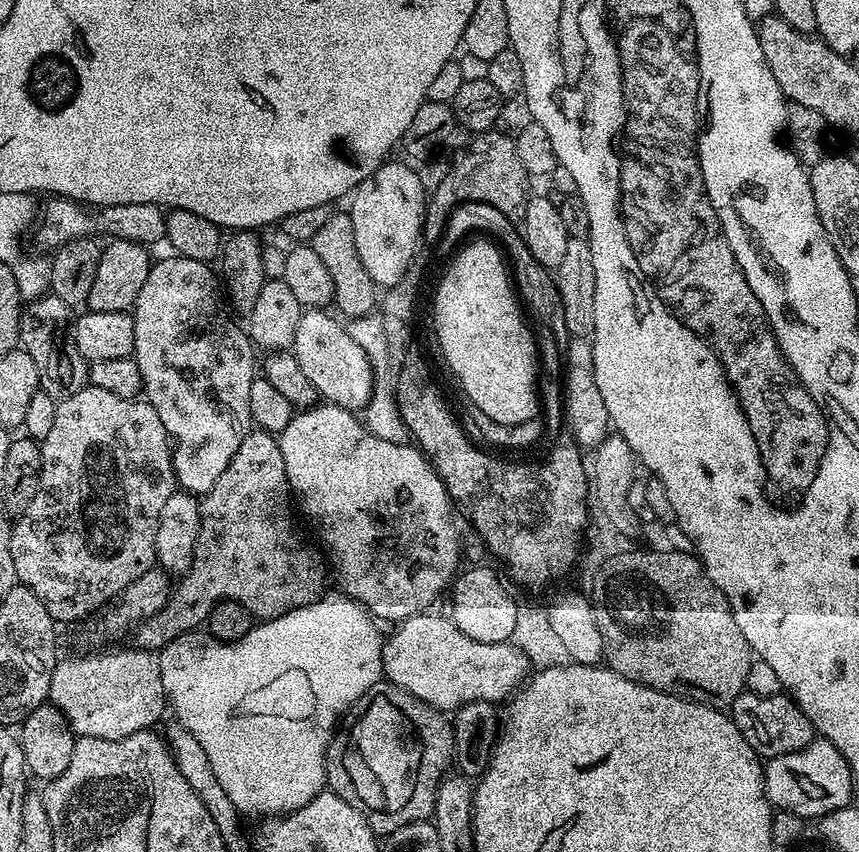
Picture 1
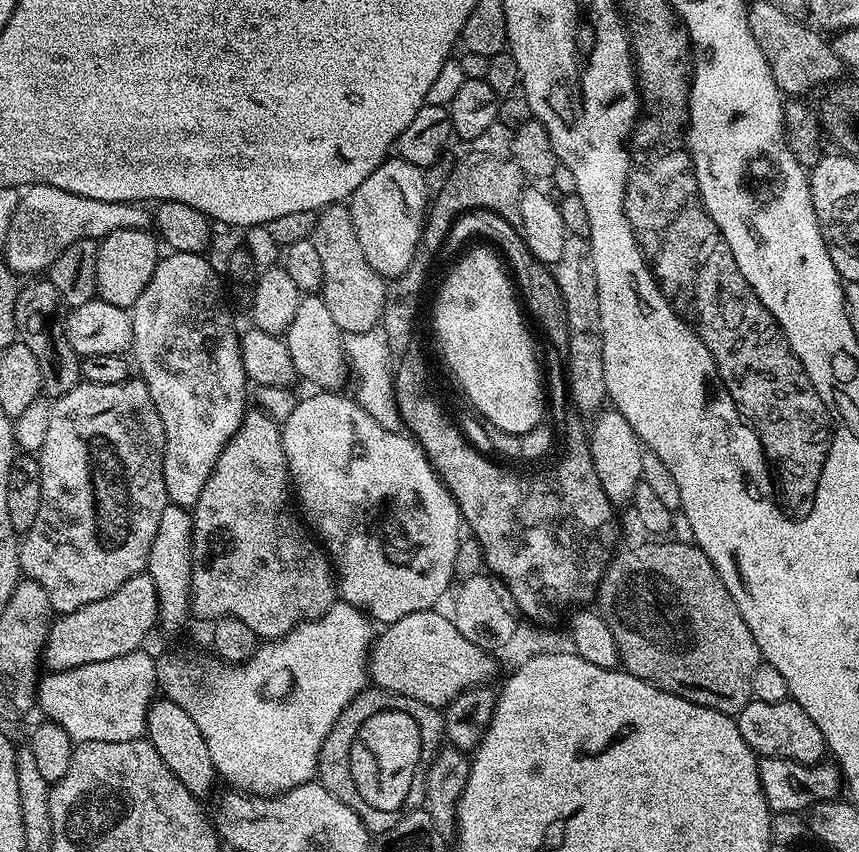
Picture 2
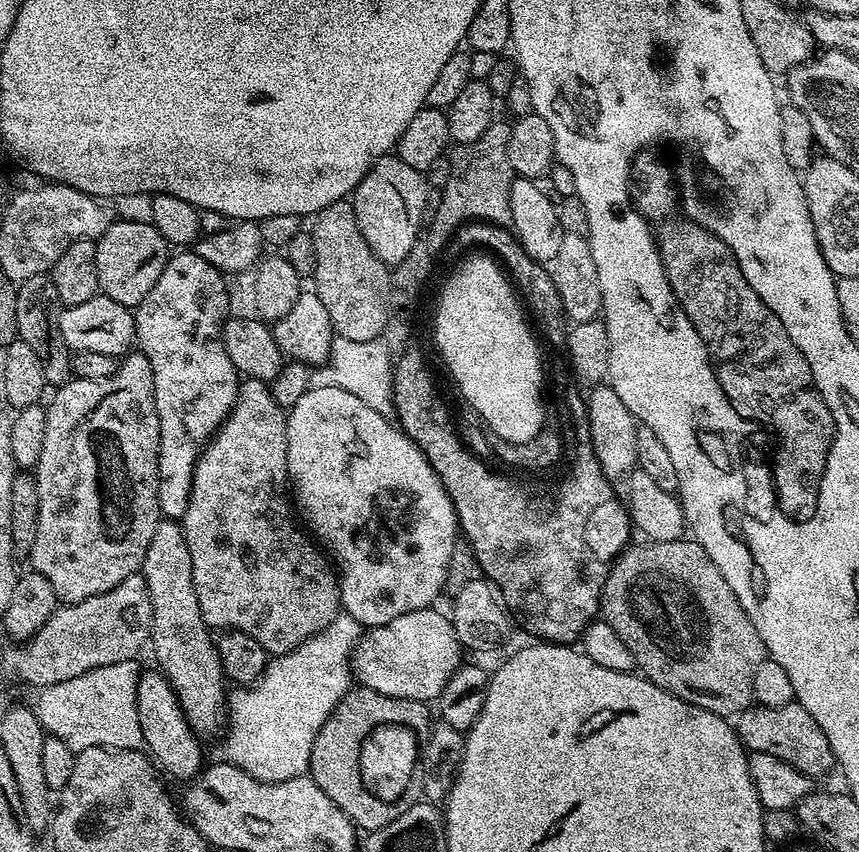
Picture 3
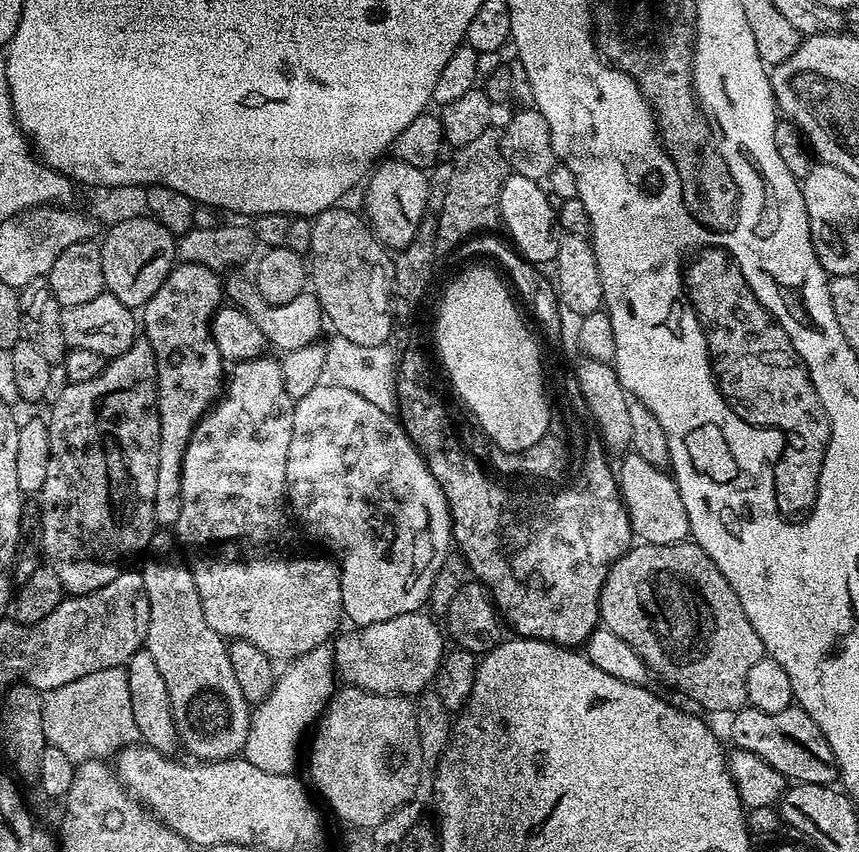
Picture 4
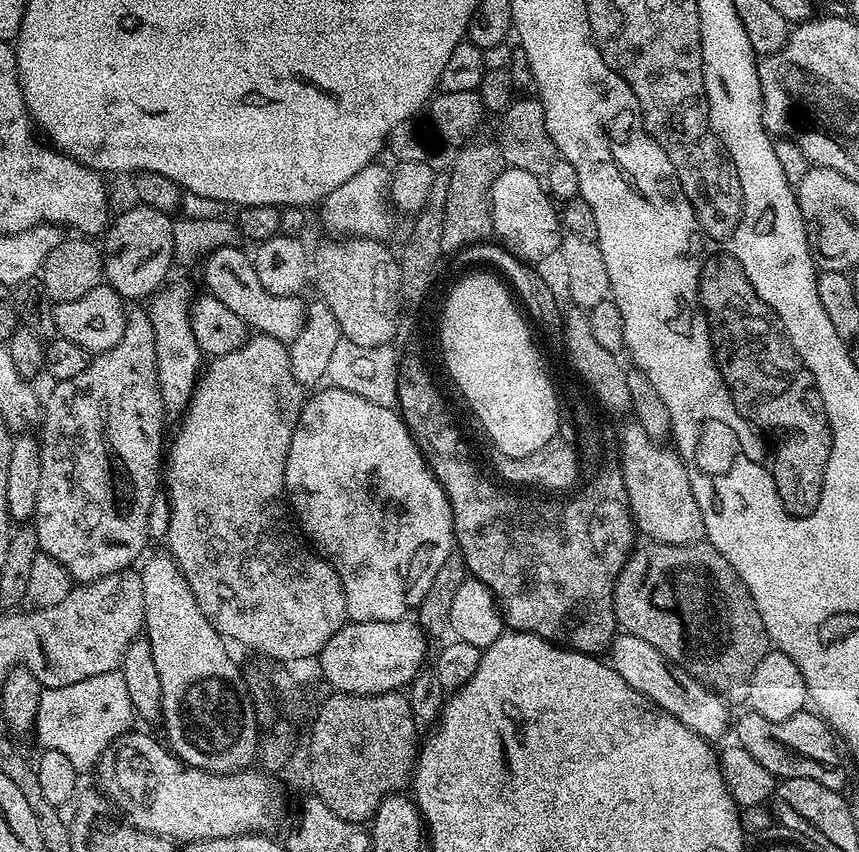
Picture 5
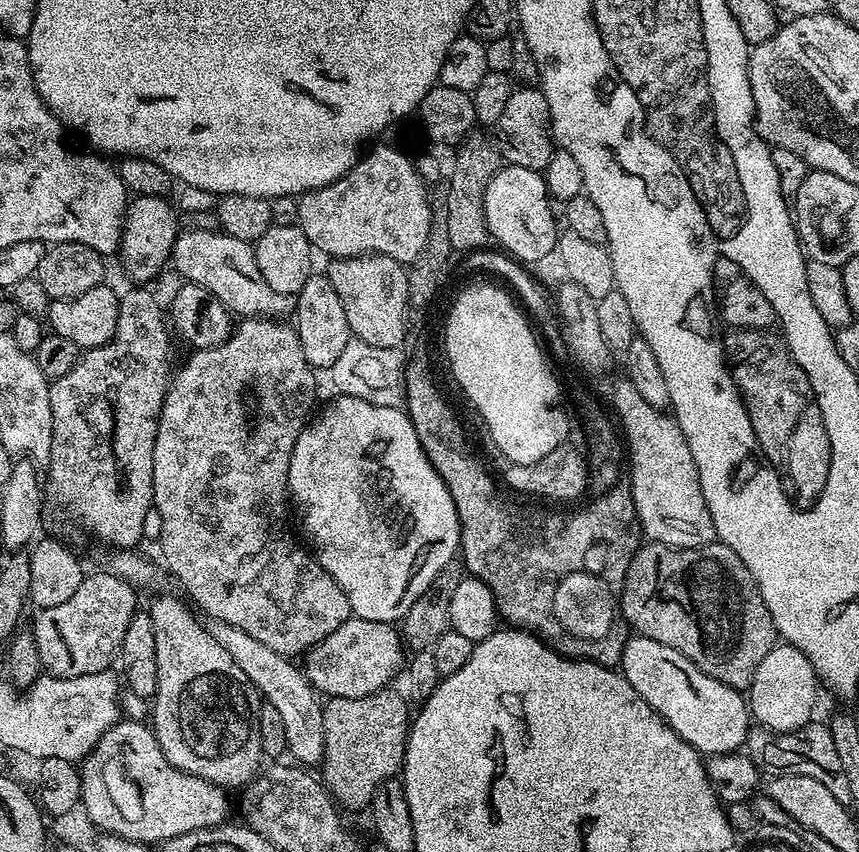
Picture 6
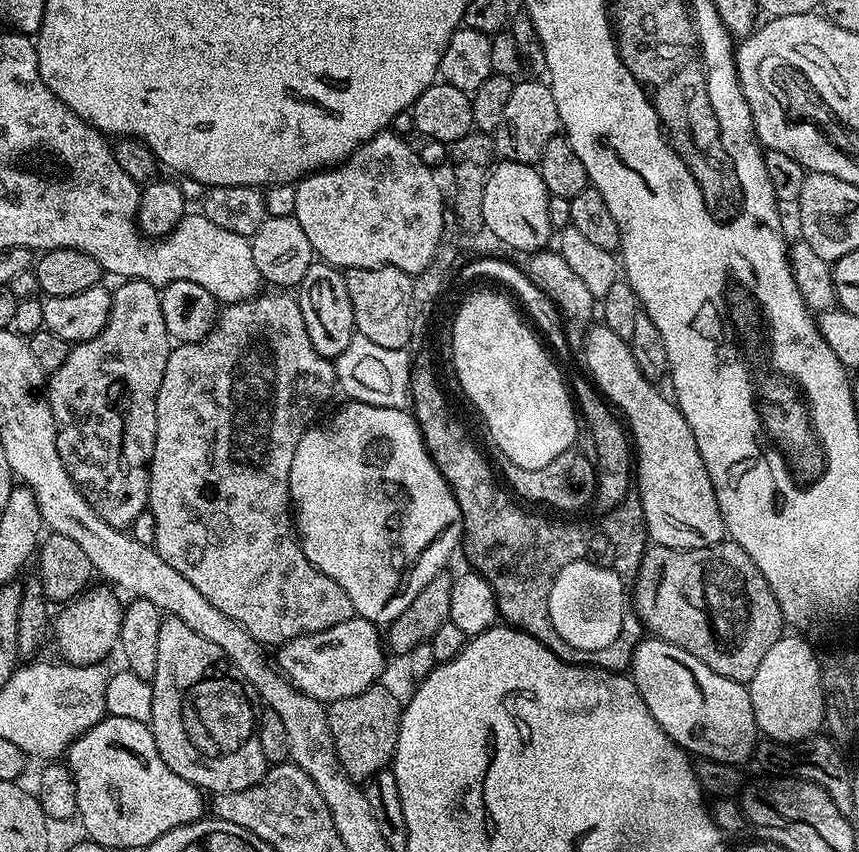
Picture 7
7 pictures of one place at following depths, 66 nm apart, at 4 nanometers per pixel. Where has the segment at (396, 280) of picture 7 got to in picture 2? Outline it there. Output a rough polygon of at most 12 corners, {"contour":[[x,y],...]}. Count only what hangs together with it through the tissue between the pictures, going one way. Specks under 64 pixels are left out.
{"contour":[[328,205],[310,239],[318,292],[341,333],[377,327],[386,280],[362,254],[351,207]]}

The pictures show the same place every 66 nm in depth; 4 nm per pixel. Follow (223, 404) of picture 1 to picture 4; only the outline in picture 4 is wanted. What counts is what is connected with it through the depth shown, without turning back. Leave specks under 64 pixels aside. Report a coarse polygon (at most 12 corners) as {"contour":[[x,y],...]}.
{"contour":[[177,263],[142,309],[160,419],[154,518],[182,510],[182,458],[220,399],[220,277]]}

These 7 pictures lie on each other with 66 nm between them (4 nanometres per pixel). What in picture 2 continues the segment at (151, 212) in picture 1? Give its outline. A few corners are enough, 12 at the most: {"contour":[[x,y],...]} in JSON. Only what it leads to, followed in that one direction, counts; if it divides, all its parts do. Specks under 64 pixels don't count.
{"contour":[[45,184],[19,193],[2,246],[32,278],[79,240],[147,229],[144,204]]}

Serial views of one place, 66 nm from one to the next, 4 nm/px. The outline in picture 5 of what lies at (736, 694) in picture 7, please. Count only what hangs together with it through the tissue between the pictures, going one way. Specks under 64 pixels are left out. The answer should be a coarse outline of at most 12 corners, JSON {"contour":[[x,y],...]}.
{"contour":[[613,635],[610,663],[634,690],[716,742],[728,701],[650,642]]}

